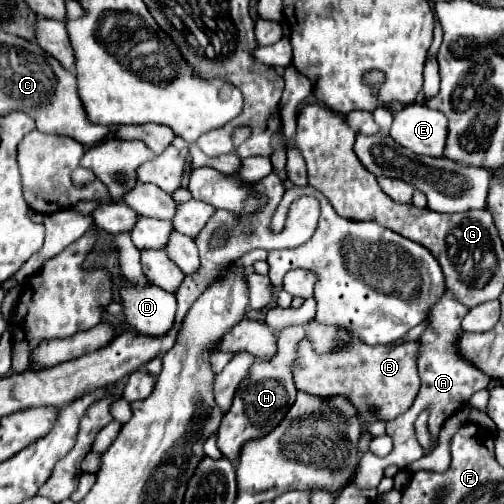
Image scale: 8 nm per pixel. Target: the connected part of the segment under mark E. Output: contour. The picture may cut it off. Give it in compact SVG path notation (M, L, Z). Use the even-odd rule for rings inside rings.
M408 104L402 110L392 112L392 138L416 152L426 156L442 156L446 136L446 116L426 104Z

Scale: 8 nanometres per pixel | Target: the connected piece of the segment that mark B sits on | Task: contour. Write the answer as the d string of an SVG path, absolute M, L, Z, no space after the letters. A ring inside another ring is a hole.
M304 338L298 342L296 360L292 364L294 384L300 392L308 392L320 398L346 396L356 408L356 418L368 426L378 420L394 420L406 412L420 388L416 372L416 360L420 354L420 340L410 342L388 342L388 344L360 344L352 340L328 352L316 352L312 340Z

